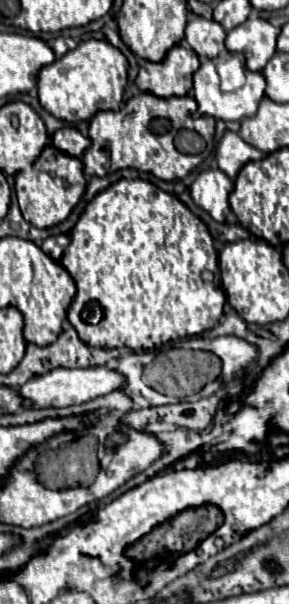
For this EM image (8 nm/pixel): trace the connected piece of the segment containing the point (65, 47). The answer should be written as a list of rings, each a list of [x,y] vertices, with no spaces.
[[[56,37],[54,41],[52,41],[52,49],[54,49],[54,53],[58,55],[58,57],[62,57],[64,53],[75,49],[77,46],[77,42],[70,37]]]

